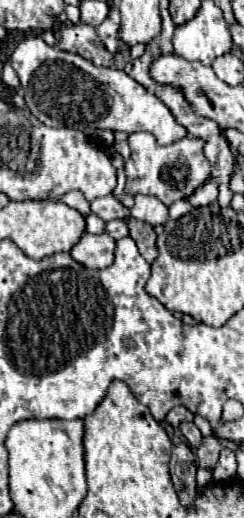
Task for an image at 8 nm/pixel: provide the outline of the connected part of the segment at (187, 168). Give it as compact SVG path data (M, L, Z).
M131 133L129 135L131 159L125 161L125 193L127 195L153 195L163 205L171 205L179 199L189 199L197 187L205 183L211 175L211 165L203 155L203 141L197 137L185 137L171 145L157 145L151 133Z

